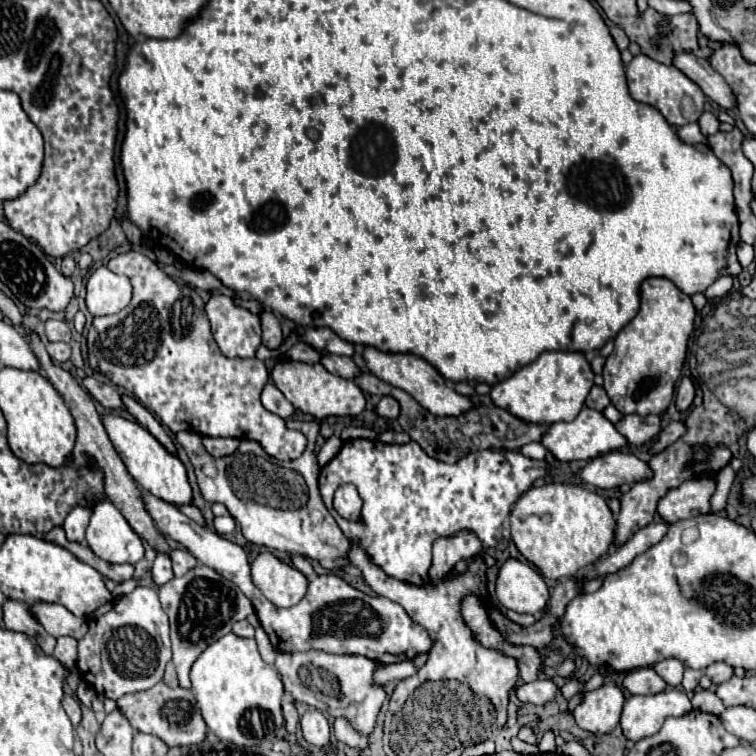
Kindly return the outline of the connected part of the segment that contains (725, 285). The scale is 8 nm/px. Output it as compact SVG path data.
M725 275L725 277L719 277L719 279L717 279L713 285L709 285L709 287L705 289L705 297L707 297L707 299L723 297L723 295L727 295L727 293L729 293L731 285L733 285L733 279L731 279L729 275Z

